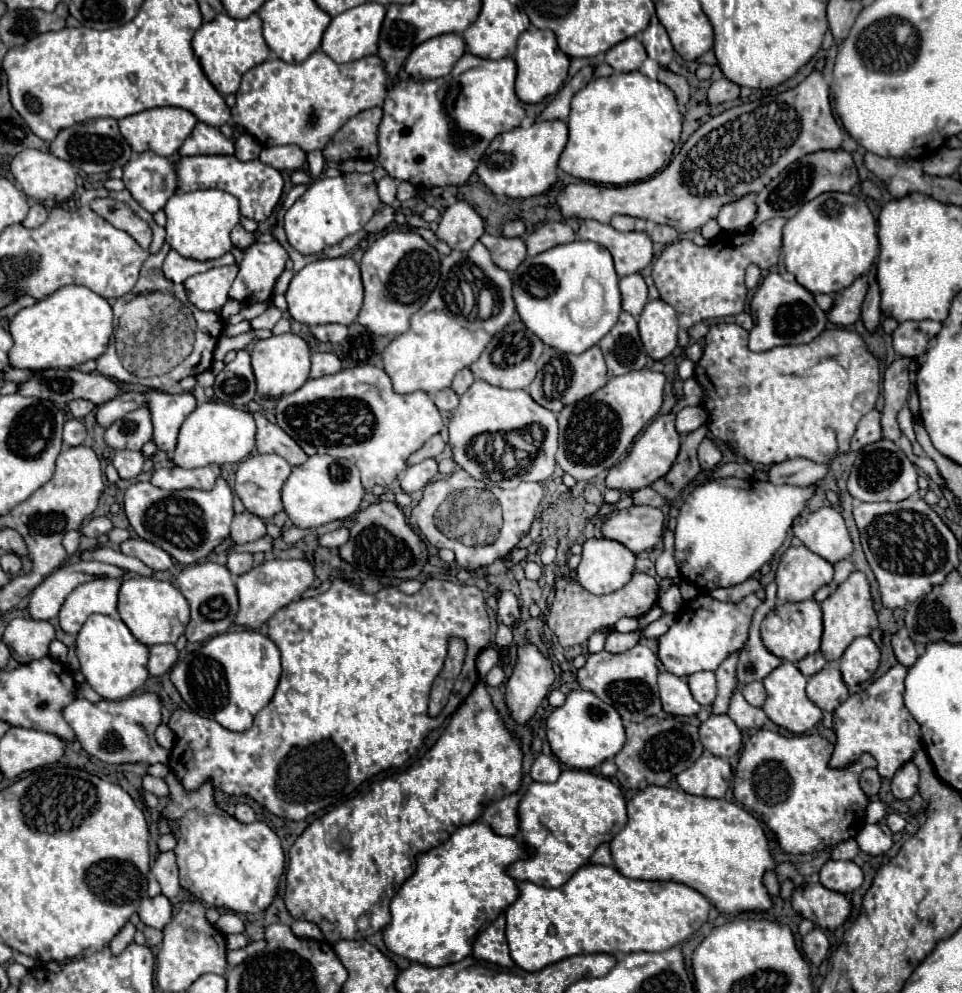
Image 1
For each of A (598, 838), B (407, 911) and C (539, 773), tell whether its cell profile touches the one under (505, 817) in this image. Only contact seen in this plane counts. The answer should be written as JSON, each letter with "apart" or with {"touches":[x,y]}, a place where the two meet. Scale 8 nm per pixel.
{"A":{"touches":[517,814]},"B":{"touches":[497,833]},"C":"apart"}

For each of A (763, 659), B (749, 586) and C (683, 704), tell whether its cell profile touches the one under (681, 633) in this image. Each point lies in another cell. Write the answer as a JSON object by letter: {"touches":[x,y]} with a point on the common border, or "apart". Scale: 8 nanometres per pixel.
{"A":{"touches":[750,623]},"B":{"touches":[729,601]},"C":{"touches":[674,673]}}

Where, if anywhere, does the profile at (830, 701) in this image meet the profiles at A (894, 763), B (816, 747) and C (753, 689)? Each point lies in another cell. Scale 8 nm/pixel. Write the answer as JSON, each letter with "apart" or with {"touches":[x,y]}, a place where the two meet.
{"A":{"touches":[841,702]},"B":"apart","C":"apart"}

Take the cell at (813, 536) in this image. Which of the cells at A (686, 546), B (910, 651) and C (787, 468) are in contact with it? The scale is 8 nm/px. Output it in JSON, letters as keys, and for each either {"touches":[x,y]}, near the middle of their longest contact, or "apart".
{"A":{"touches":[796,517]},"B":"apart","C":"apart"}

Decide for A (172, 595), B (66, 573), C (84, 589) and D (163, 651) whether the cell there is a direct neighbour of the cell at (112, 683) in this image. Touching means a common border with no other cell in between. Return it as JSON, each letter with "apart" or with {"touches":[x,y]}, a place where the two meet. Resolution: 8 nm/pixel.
{"A":{"touches":[132,633]},"B":"apart","C":{"touches":[94,613]},"D":{"touches":[147,662]}}

